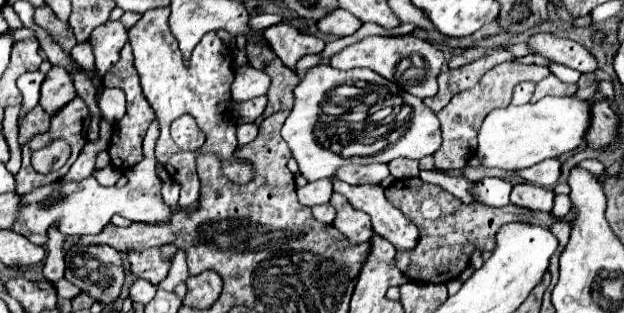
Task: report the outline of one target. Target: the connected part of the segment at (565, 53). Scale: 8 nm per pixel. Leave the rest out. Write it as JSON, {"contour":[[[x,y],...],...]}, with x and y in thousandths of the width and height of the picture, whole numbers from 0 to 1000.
{"contour":[[[862,105],[862,112],[849,118],[846,144],[862,176],[869,176],[881,195],[901,201],[901,208],[923,220],[929,233],[952,233],[958,220],[955,182],[923,131],[897,125],[897,118],[888,118],[881,105]]]}

